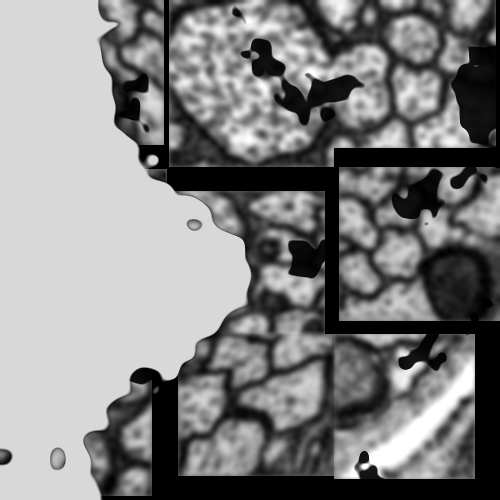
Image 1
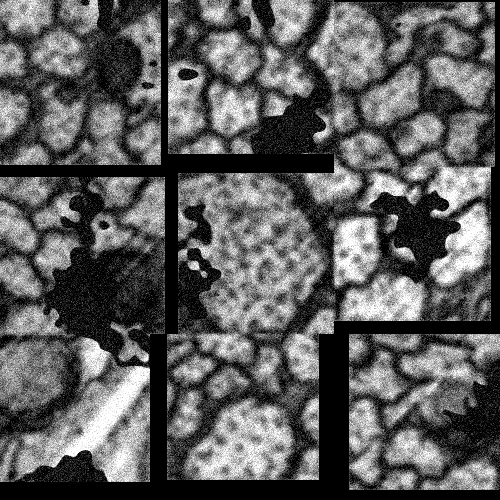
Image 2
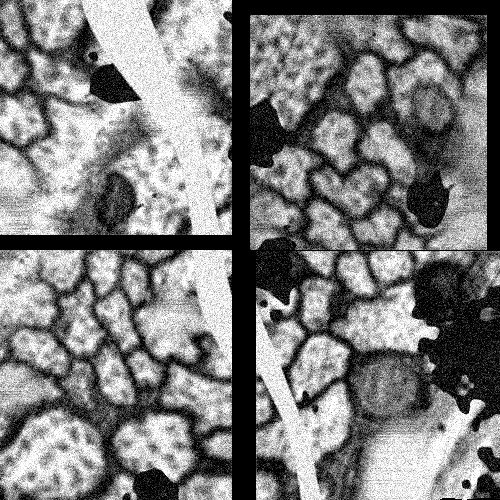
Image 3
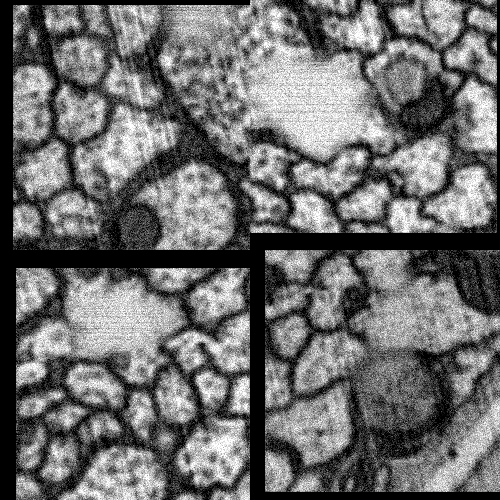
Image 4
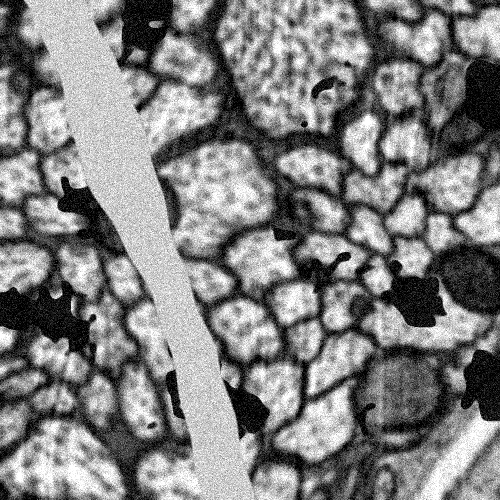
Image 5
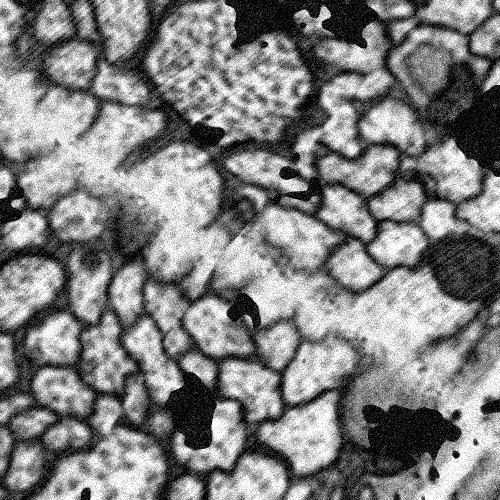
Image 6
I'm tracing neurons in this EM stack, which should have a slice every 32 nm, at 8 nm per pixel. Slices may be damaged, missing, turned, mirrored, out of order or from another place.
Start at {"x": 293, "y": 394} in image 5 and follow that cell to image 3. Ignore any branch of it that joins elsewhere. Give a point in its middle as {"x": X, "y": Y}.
{"x": 216, "y": 406}

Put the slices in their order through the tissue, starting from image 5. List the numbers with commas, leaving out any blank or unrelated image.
5, 6, 4, 1, 2, 3

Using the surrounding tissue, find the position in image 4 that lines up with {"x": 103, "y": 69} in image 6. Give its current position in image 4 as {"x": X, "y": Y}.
{"x": 116, "y": 65}

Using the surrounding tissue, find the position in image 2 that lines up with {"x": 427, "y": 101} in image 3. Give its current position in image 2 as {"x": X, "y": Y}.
{"x": 451, "y": 399}

